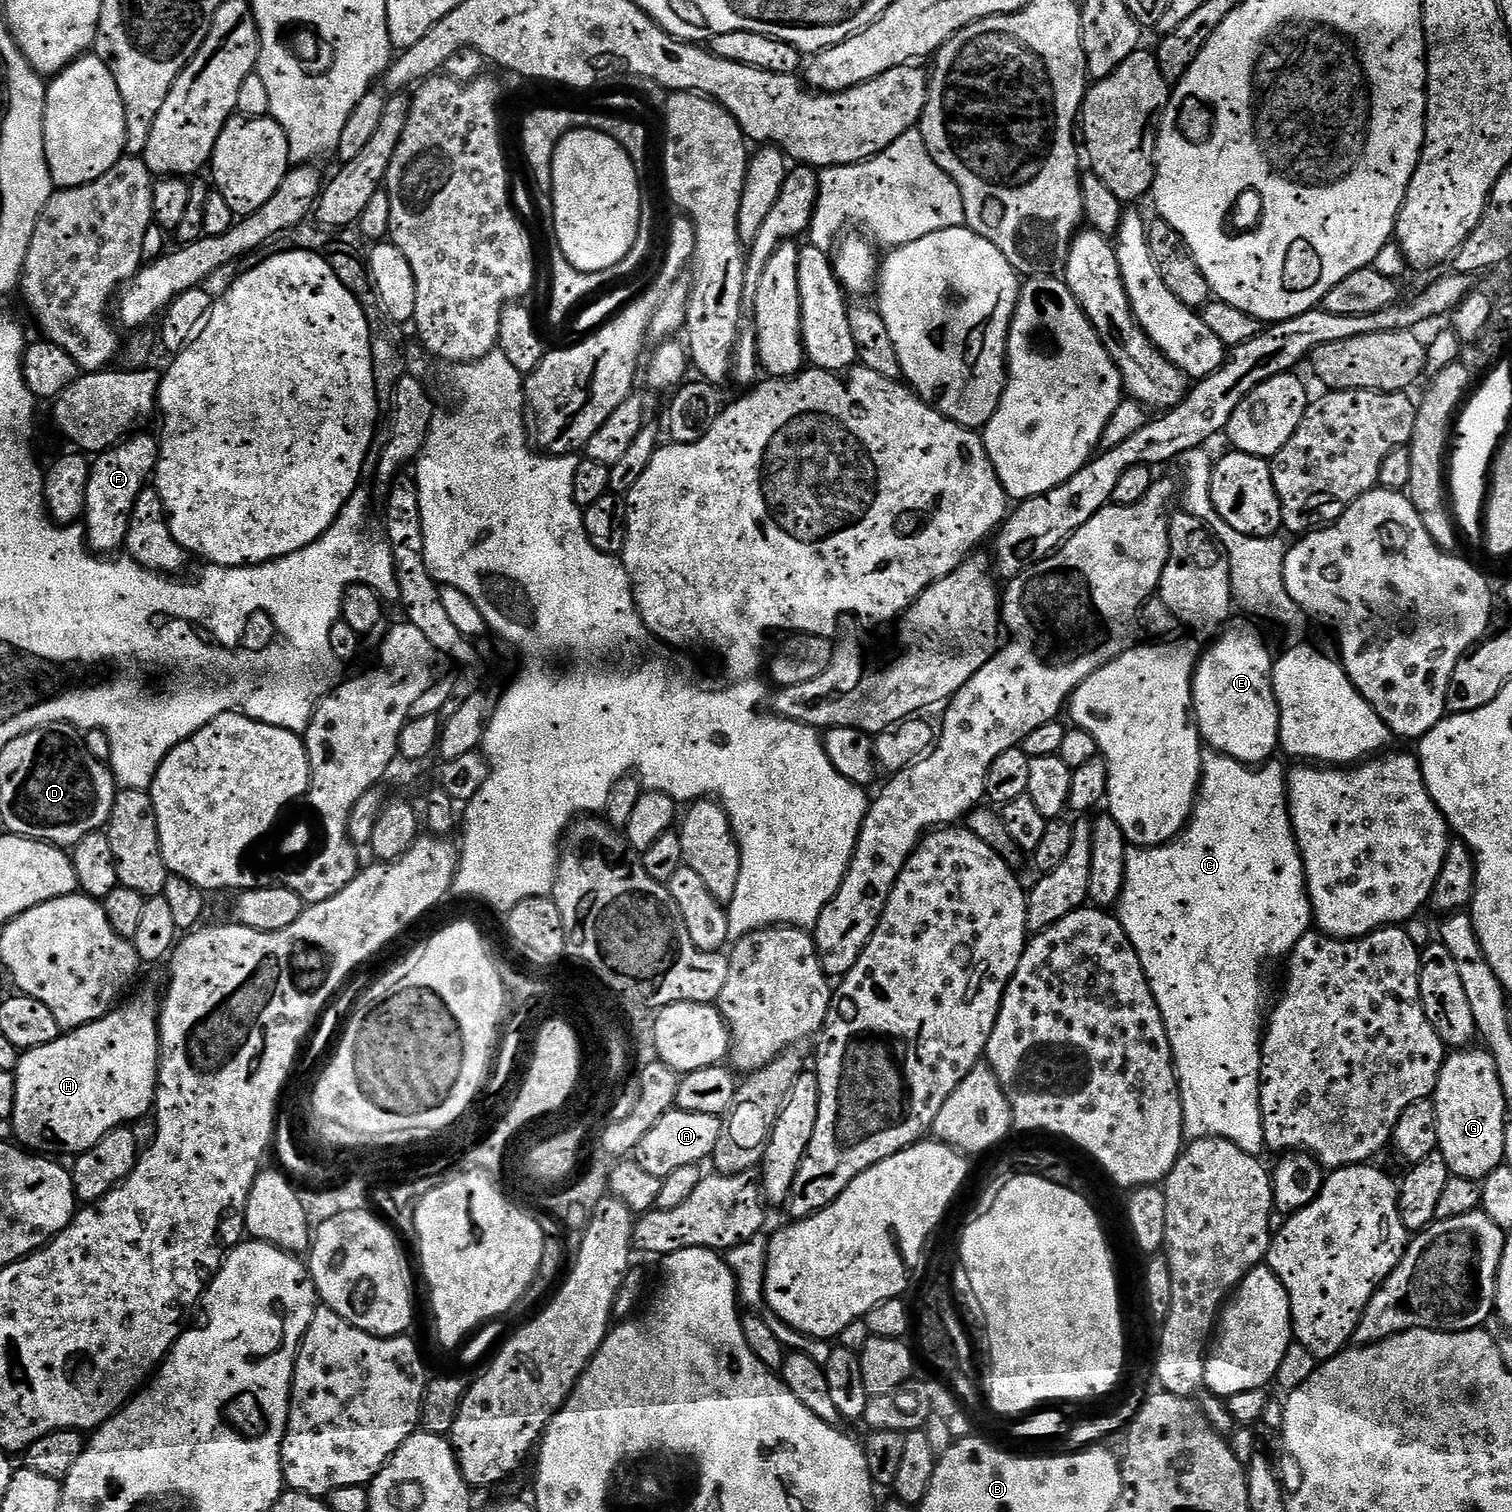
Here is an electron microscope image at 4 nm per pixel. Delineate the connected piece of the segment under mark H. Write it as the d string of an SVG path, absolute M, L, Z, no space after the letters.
M144 992L133 1000L127 1000L107 1012L100 1020L65 1031L54 1042L27 1049L21 1055L14 1073L16 1097L10 1123L15 1139L25 1149L36 1154L79 1154L102 1142L110 1130L131 1125L132 1121L153 1111L156 1079L160 1073L158 996L157 993L155 996L152 992Z

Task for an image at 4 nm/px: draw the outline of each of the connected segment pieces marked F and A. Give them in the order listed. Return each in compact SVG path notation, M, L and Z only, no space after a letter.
M140 435L125 439L107 452L99 453L91 461L92 473L86 486L82 527L86 533L86 543L93 553L116 554L112 552L118 551L119 548L121 551L125 547L134 502L153 479L156 459L160 457L160 445L155 435Z
M673 1110L658 1118L658 1122L646 1130L646 1138L638 1142L634 1158L642 1170L661 1178L674 1174L674 1170L679 1170L681 1166L703 1165L711 1157L714 1146L718 1146L723 1129L724 1120L714 1114L690 1114Z

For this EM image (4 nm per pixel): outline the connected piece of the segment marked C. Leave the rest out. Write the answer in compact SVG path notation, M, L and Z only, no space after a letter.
M1205 751L1200 766L1200 790L1192 806L1192 816L1175 840L1153 848L1129 847L1126 854L1126 878L1118 905L1118 919L1122 930L1130 938L1142 962L1142 970L1150 982L1150 990L1160 1007L1166 1034L1172 1047L1172 1062L1176 1065L1176 1081L1180 1083L1180 1101L1184 1115L1184 1134L1189 1141L1202 1138L1226 1138L1246 1154L1260 1156L1265 1151L1264 1123L1260 1109L1260 1046L1262 1043L1262 1017L1264 1012L1264 963L1271 956L1287 957L1292 947L1313 927L1312 903L1304 877L1304 863L1296 832L1292 828L1292 815L1288 809L1288 778L1286 768L1277 762L1252 767L1220 752Z

